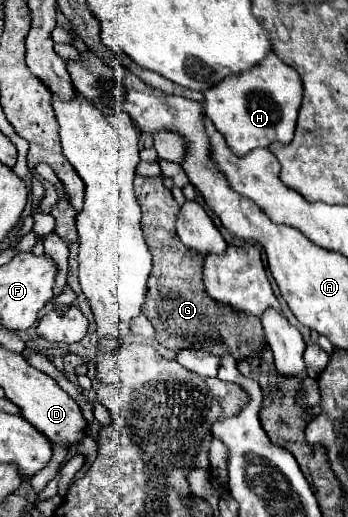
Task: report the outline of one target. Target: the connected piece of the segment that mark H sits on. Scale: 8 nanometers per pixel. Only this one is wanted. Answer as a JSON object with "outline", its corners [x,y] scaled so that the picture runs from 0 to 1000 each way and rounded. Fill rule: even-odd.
{"outline":[[[776,103],[747,126],[649,149],[609,172],[592,172],[586,188],[586,219],[644,261],[655,284],[695,304],[736,284],[770,284],[782,273],[839,273],[856,211],[868,203],[868,157],[833,126]]]}

